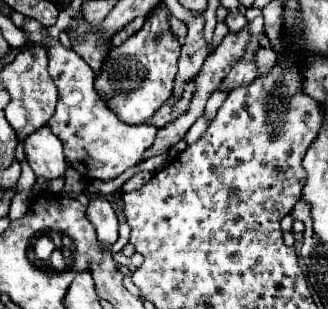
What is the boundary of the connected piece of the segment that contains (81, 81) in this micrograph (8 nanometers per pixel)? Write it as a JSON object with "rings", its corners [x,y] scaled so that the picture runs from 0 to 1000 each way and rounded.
{"rings":[[[79,61],[61,94],[73,100],[85,139],[140,146],[146,159],[146,236],[177,288],[171,359],[146,392],[146,411],[189,456],[195,502],[213,540],[232,547],[250,573],[305,586],[341,586],[378,553],[415,540],[439,489],[463,469],[482,417],[463,405],[390,405],[366,392],[329,346],[317,346],[317,327],[305,320],[305,307],[293,307],[287,288],[287,230],[244,178],[195,152],[177,126],[152,120],[128,74],[116,74],[110,61]]]}

